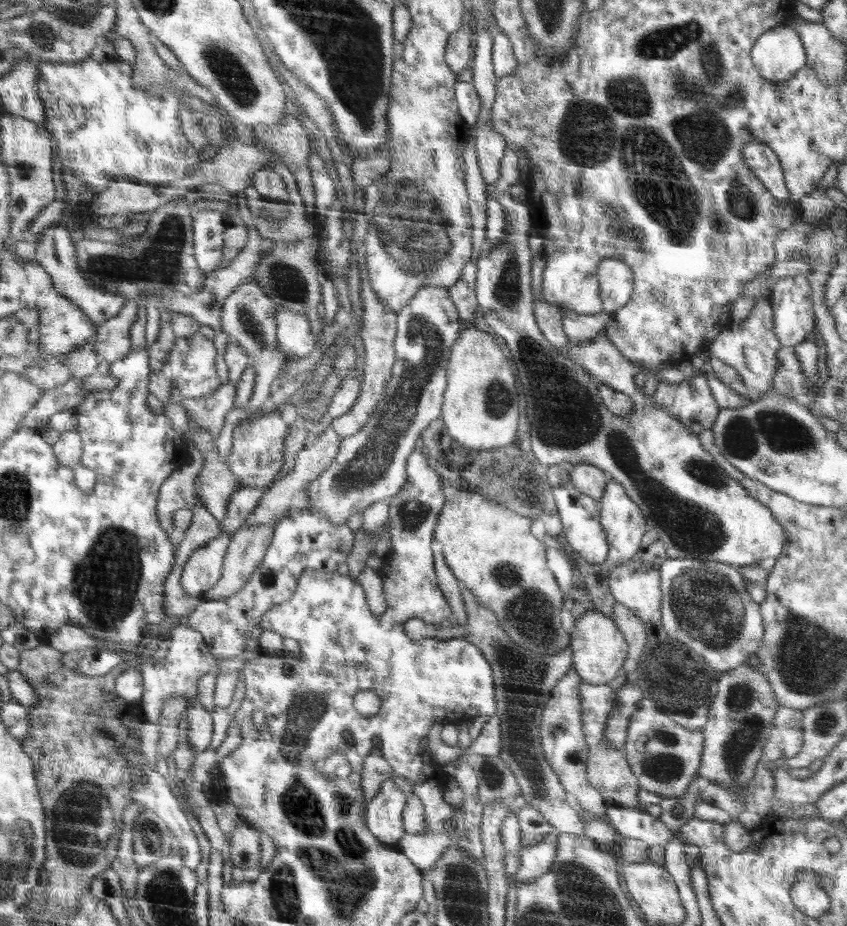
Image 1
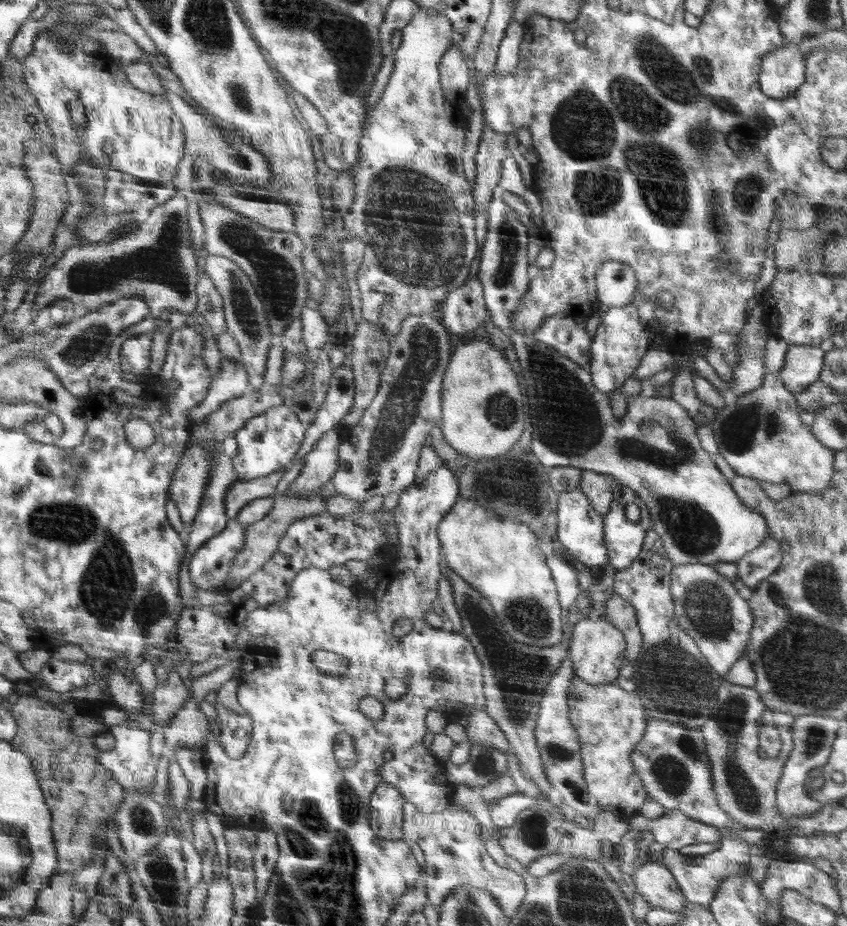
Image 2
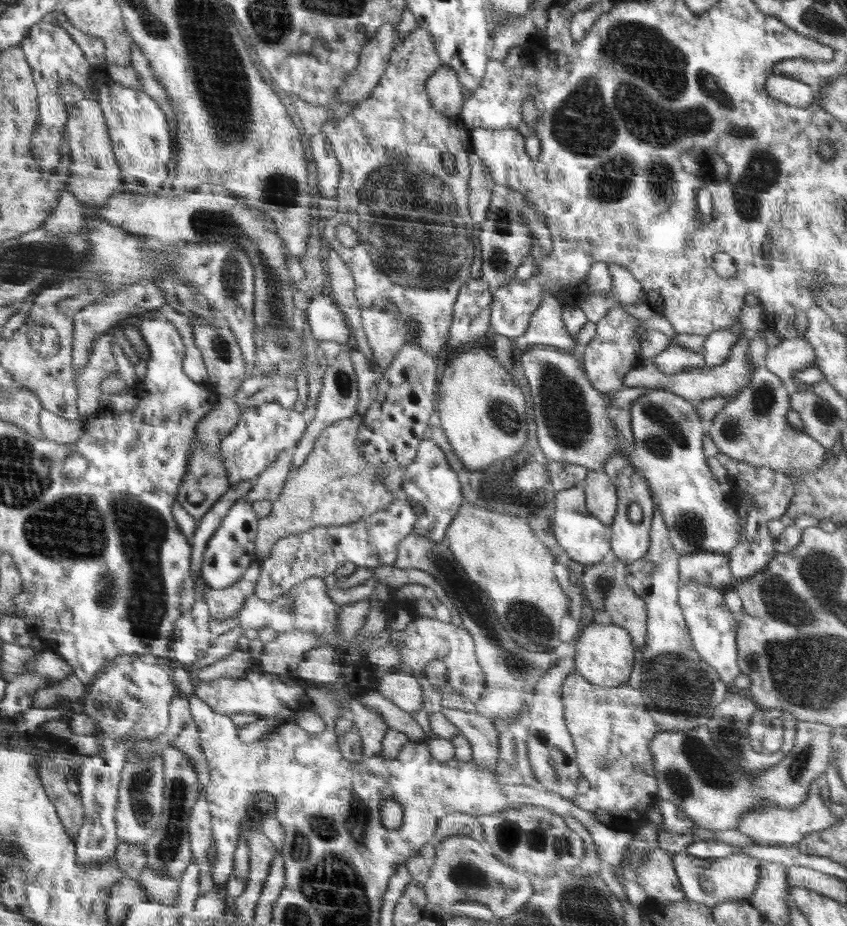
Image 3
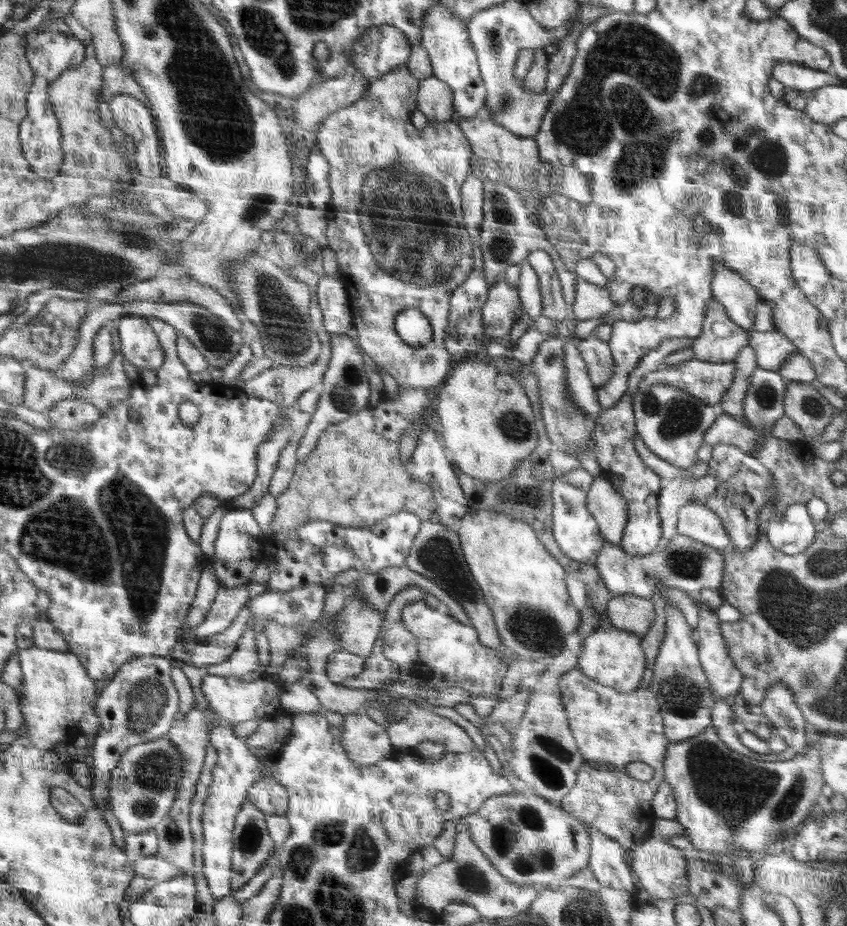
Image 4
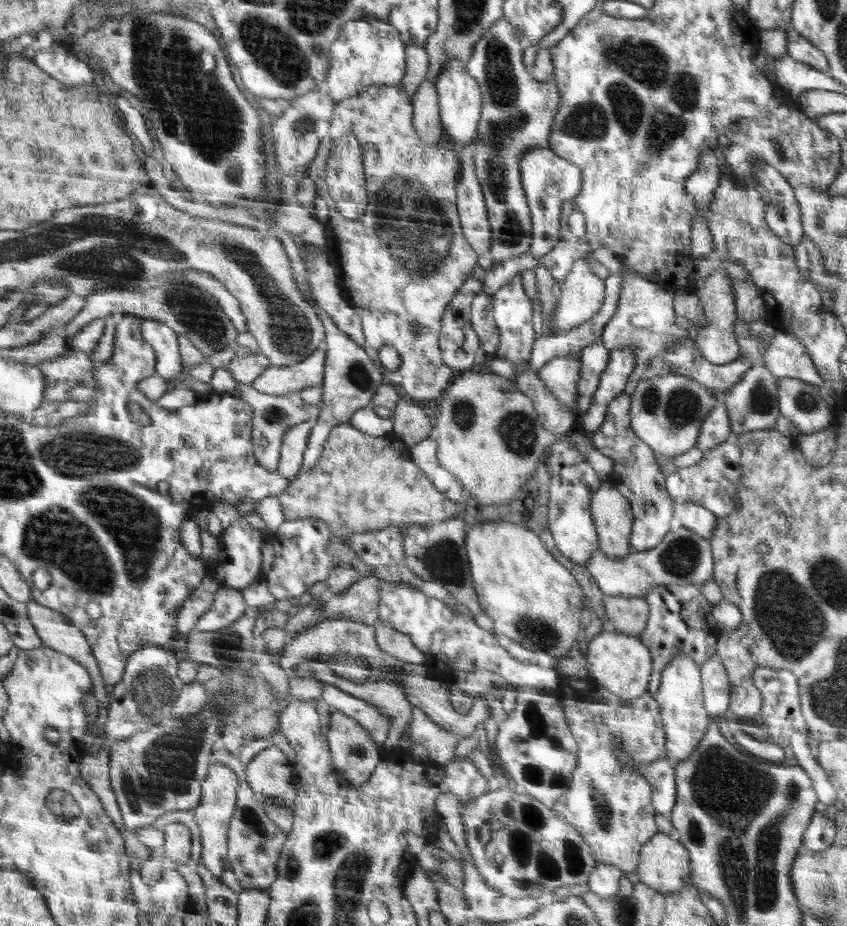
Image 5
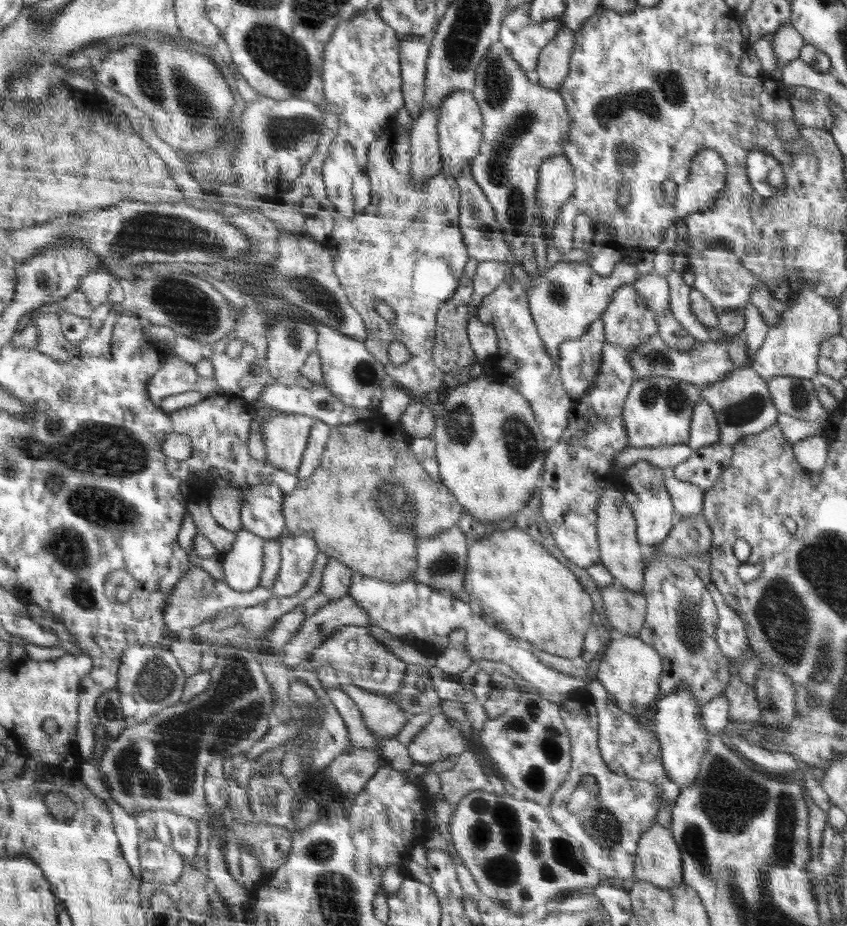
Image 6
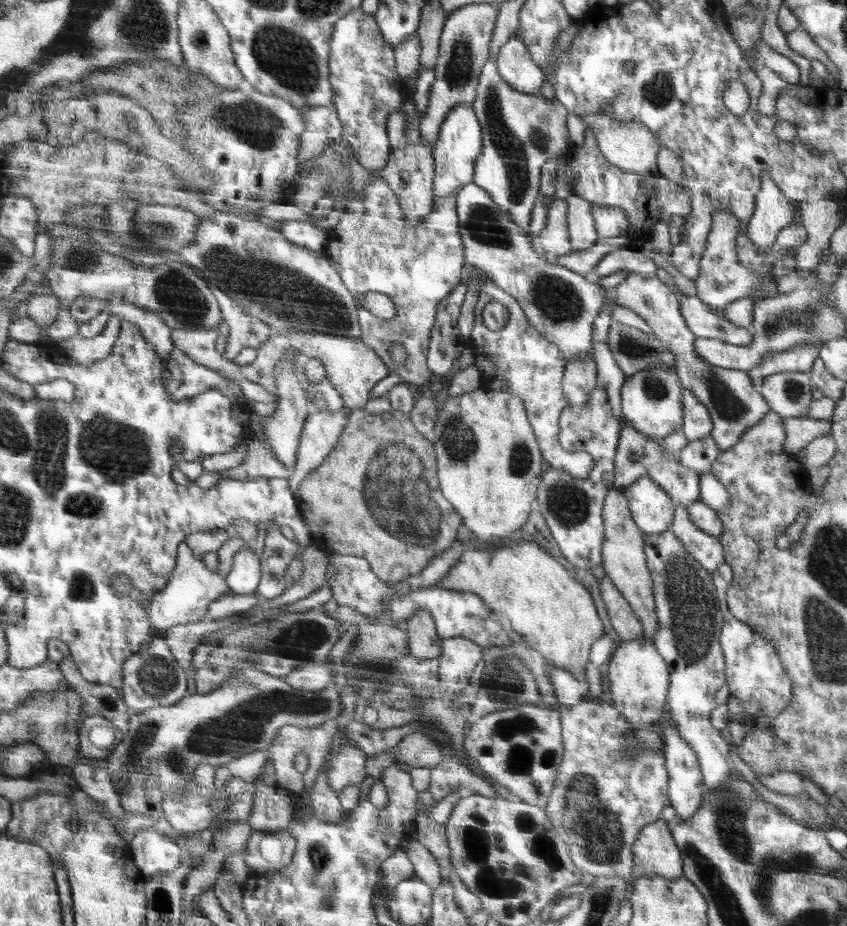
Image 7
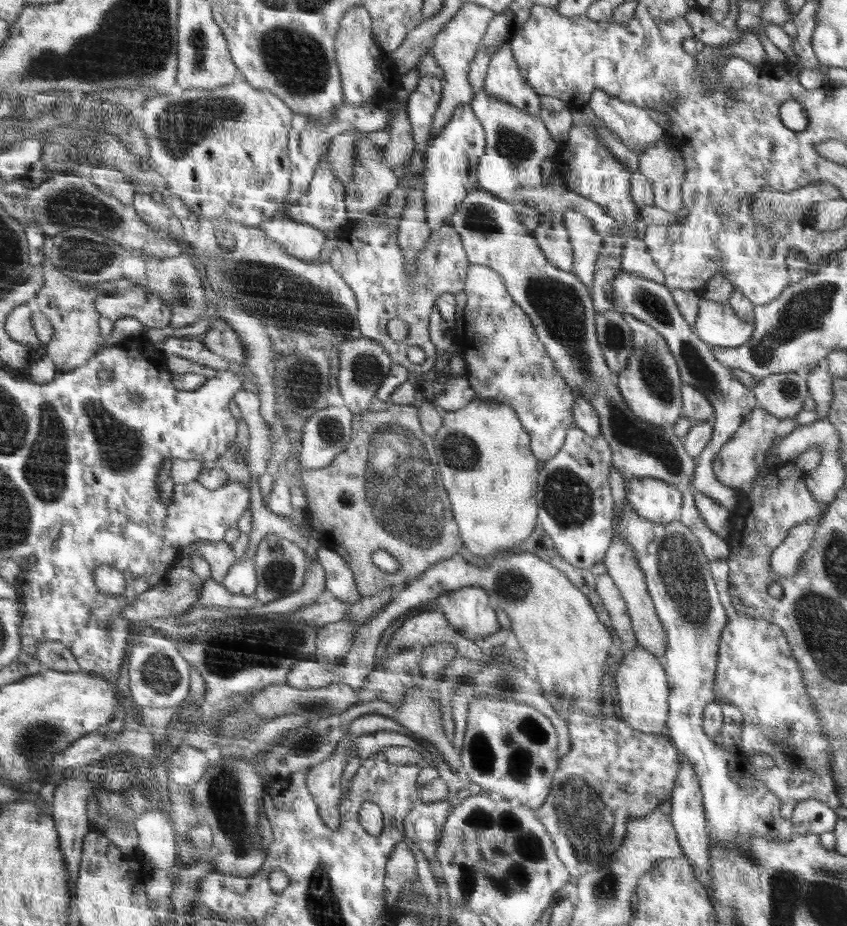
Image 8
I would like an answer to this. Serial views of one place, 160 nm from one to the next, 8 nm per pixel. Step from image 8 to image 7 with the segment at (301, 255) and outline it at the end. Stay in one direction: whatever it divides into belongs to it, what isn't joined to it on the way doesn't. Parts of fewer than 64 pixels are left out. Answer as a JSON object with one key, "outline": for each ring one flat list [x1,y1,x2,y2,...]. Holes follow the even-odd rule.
{"outline":[[292,220,282,222,278,232,300,248,309,249,312,252,323,253,328,247,329,230,318,228,312,220]]}

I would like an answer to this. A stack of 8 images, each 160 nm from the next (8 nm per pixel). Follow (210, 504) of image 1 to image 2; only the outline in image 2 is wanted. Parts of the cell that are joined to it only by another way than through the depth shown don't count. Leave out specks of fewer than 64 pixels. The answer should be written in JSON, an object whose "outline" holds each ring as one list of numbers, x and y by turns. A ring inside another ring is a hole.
{"outline":[[297,457,294,458,290,465,282,467,276,472,271,472,269,475,262,475,254,480,233,482,230,488,227,488,224,497,228,520,234,519,238,515,238,512,251,500,272,496,285,470,289,469,296,461,299,461]]}

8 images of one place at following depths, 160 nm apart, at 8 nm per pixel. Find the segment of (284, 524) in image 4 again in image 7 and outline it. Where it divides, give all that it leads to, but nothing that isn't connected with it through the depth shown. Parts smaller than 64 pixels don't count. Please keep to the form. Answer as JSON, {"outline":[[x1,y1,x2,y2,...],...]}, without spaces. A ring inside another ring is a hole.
{"outline":[[365,408,353,409,349,422,346,426,346,436,341,436,338,442,338,452,334,456,326,458,326,464,321,464,312,471,298,488,296,498,303,507,300,507,301,516,304,523,309,528,312,536,312,544,320,550,338,551,340,554,362,557,369,562,372,572,382,581,389,585,394,585,409,579,411,576,420,574,421,570,429,563,431,558,440,554,443,550,450,548,450,545,457,539,458,527,462,524,462,518,450,504,441,491,439,480,437,479,437,458,435,446,430,441,430,435,423,435,417,431,409,415,398,412,397,410,382,410,382,414,370,414]]}

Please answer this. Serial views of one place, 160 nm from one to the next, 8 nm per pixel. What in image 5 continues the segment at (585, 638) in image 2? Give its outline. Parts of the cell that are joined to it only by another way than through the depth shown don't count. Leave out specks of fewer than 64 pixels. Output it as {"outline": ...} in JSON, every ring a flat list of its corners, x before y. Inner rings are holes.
{"outline":[[617,630,602,631,589,642,584,655,590,678,599,686,626,700,637,699,649,692,649,680,653,662,650,651,639,637,630,636]]}

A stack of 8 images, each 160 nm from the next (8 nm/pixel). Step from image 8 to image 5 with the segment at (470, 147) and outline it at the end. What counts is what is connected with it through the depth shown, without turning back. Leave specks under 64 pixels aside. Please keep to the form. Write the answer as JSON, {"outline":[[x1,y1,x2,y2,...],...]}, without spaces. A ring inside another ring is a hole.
{"outline":[[452,59,438,73,433,82,439,96,439,109,443,132,458,147,472,143,476,138,478,123,481,117,482,93,480,85,470,76,467,67,460,59]]}

